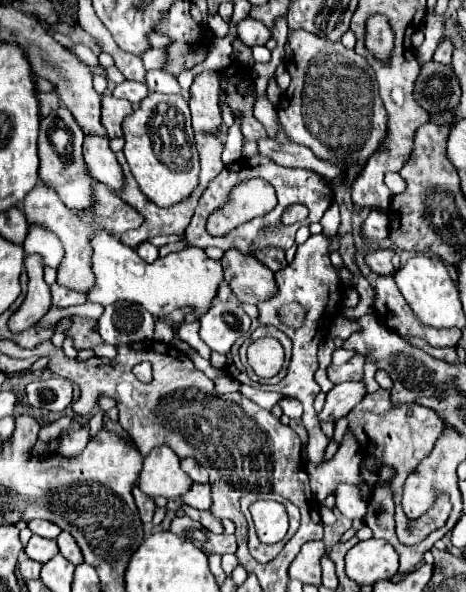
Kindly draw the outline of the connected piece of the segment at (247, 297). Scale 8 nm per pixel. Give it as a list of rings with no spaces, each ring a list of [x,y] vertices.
[[[226,250],[222,256],[222,268],[224,280],[240,302],[258,304],[276,292],[274,274],[256,258],[240,254],[240,250]]]

